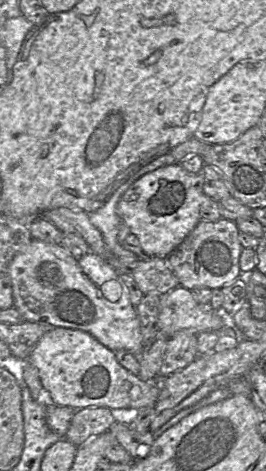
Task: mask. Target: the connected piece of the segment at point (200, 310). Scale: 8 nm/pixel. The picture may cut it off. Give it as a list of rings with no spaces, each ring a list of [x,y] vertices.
[[[182,286],[172,289],[160,296],[160,329],[167,337],[179,331],[190,331],[199,334],[205,331],[220,331],[225,327],[223,312],[218,312],[211,307],[211,304],[199,303],[192,291]]]

